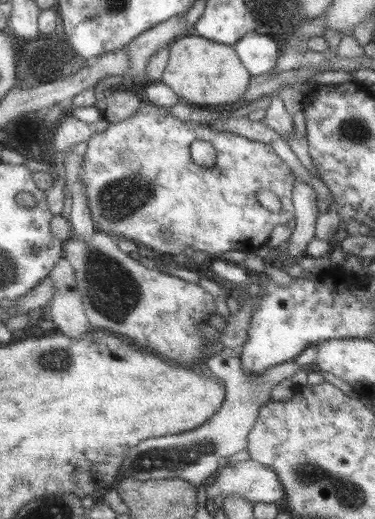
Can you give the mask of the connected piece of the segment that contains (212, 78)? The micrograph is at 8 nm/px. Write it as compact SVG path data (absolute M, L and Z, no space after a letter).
M190 32L172 42L168 54L162 82L171 87L181 101L195 108L222 108L243 99L252 75L235 53L234 46Z

